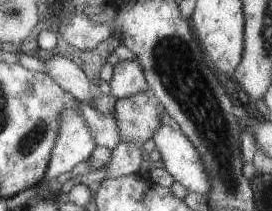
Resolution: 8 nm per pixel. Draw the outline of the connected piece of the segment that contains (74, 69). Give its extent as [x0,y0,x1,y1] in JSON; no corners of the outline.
[45,56,100,103]

